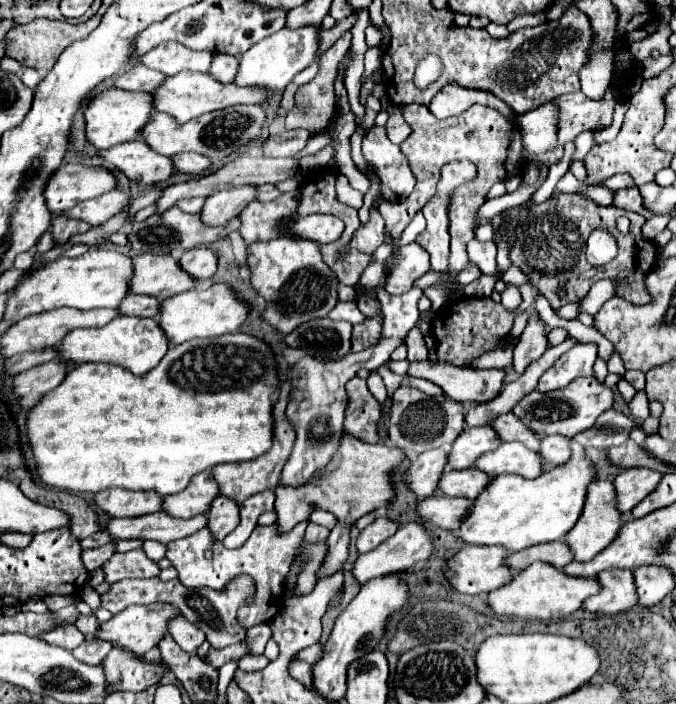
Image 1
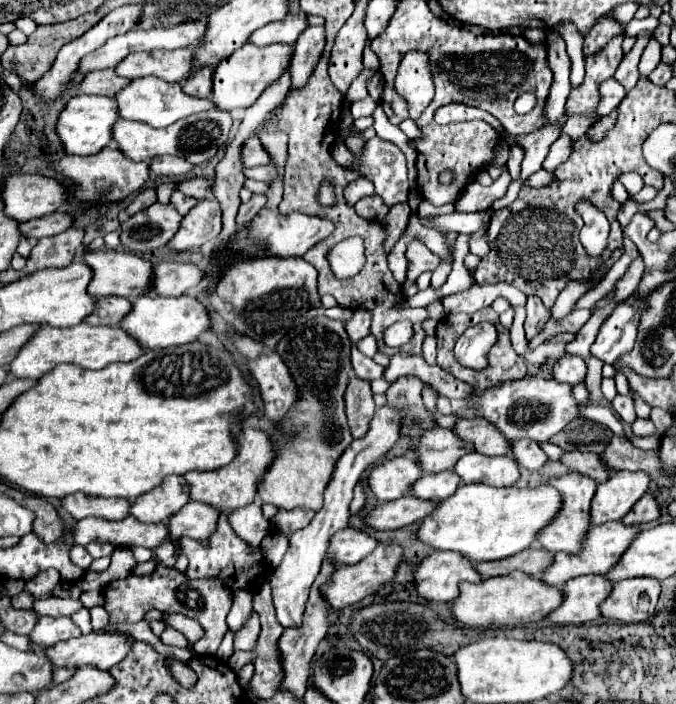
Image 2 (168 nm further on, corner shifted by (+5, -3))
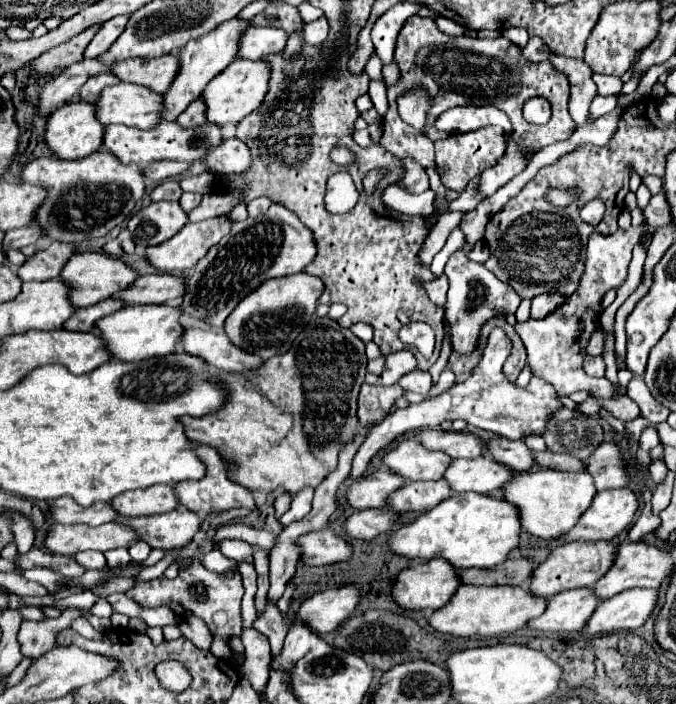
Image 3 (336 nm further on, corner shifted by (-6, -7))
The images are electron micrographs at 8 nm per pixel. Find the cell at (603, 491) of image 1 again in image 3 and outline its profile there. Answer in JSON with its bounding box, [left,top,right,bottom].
[503,472,597,542]

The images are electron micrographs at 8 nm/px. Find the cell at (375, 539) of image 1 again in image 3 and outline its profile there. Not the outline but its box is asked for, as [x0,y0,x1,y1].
[297,528,351,566]

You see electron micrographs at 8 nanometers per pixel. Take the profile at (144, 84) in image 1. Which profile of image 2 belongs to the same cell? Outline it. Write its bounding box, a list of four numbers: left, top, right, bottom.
[80,70,128,96]

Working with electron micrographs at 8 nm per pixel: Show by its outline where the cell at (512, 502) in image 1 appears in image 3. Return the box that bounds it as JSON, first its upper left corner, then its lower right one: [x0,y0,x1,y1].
[391,492,521,568]

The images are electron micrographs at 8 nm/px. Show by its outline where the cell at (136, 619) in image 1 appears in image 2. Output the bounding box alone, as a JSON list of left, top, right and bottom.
[44,632,134,670]

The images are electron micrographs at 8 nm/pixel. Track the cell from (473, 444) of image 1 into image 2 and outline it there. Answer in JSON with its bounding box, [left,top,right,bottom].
[410,428,472,472]

